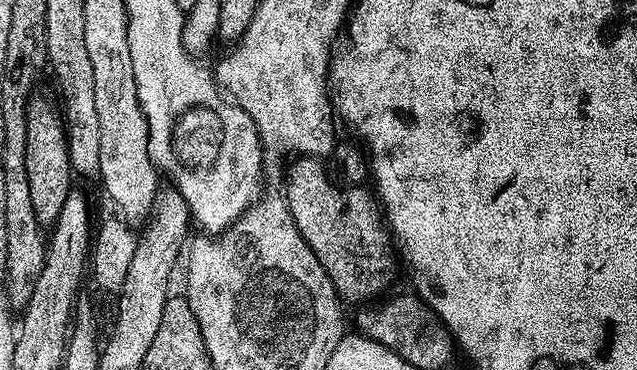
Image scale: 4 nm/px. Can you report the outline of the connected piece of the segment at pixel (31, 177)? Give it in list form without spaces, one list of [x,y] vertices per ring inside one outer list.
[[[41,94],[35,95],[30,101],[30,107],[26,114],[26,129],[28,130],[28,142],[26,143],[25,166],[28,170],[28,191],[32,197],[32,210],[36,210],[36,218],[43,226],[53,226],[60,218],[60,210],[64,210],[64,201],[72,190],[72,182],[76,177],[70,166],[68,154],[68,142],[66,141],[66,125],[57,103],[45,100]]]

